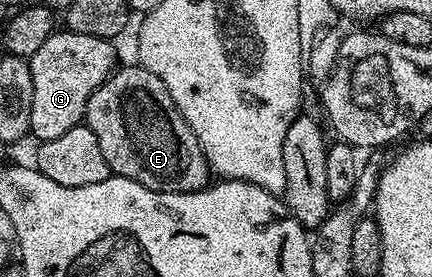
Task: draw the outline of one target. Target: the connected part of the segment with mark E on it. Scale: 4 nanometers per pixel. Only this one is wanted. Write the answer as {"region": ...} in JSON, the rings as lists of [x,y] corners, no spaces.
{"region":[[[140,65],[122,67],[110,72],[110,76],[88,97],[85,126],[96,133],[96,141],[104,152],[113,174],[136,181],[153,191],[198,191],[211,182],[212,172],[206,163],[206,154],[196,141],[188,121],[176,109],[164,81]]]}

